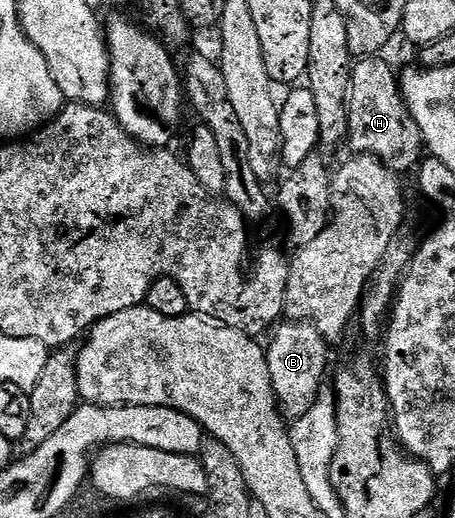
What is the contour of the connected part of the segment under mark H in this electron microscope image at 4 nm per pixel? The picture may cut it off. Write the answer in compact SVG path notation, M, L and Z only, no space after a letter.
M385 56L354 61L349 89L347 146L353 149L354 155L369 154L379 159L398 176L405 176L409 169L412 171L422 161L423 143L419 124L415 124L415 116L411 116L405 103L402 83L397 83L397 74Z

